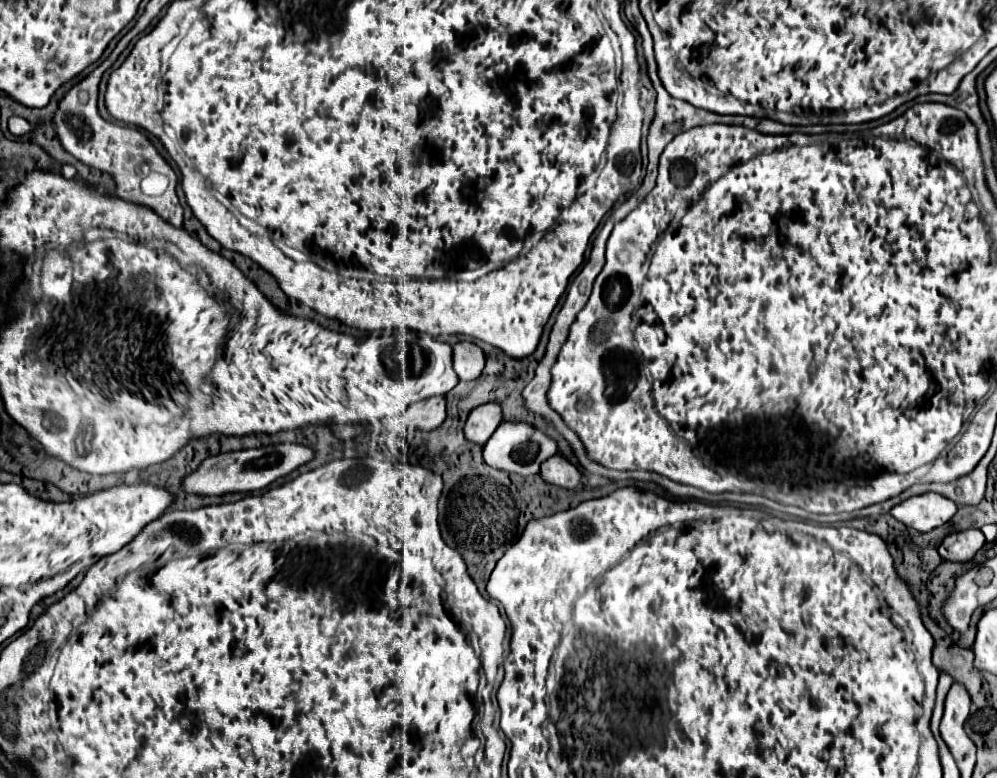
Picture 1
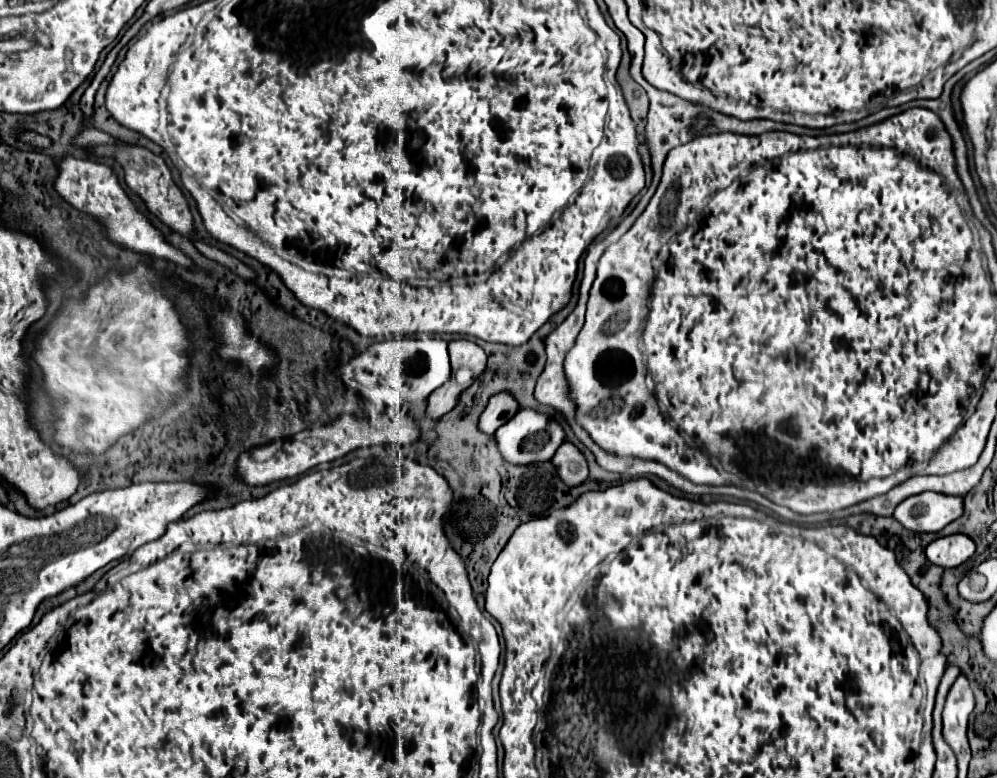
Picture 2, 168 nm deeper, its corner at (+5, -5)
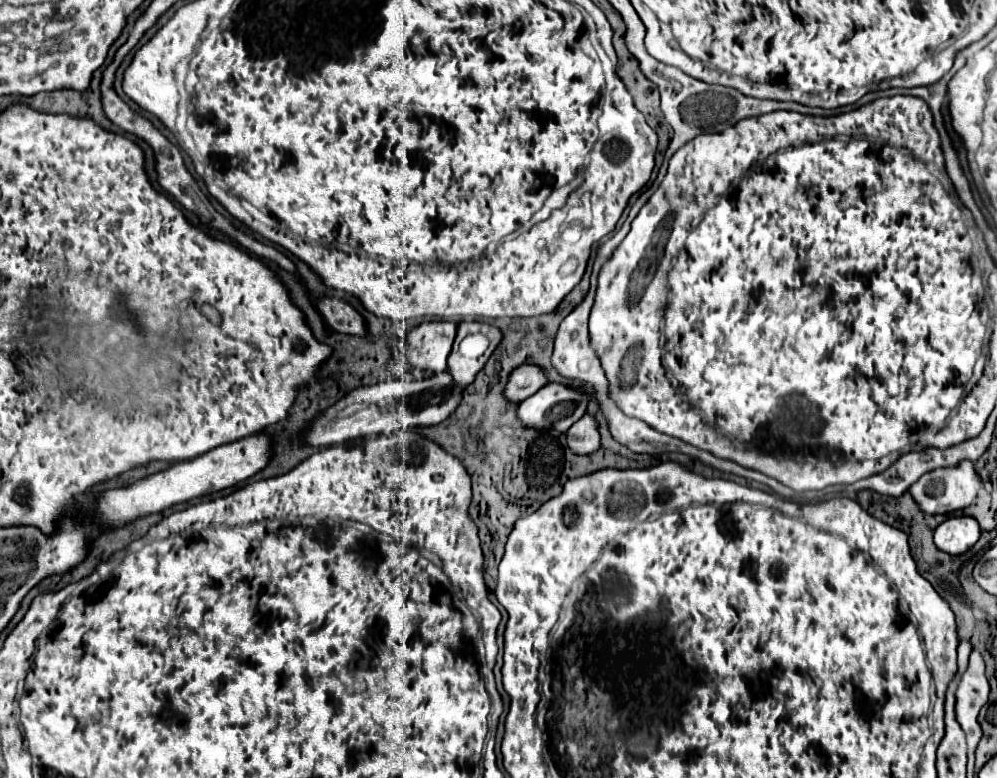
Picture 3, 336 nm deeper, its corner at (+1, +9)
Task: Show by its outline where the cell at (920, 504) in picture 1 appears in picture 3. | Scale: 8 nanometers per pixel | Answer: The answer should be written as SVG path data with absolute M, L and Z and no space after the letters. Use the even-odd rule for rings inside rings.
M960 462L958 466L922 474L922 478L910 486L910 494L920 510L928 514L946 514L970 506L978 494L978 486L980 478L974 464Z

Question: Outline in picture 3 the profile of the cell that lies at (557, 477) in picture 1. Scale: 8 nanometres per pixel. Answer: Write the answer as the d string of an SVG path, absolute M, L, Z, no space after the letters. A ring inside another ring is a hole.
M586 414L582 420L570 426L566 432L568 436L568 446L576 454L592 454L600 448L600 432L598 432L598 422L592 414Z

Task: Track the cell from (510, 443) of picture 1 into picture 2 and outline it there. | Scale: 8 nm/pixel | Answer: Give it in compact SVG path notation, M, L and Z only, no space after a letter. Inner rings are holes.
M520 410L510 422L506 422L496 430L494 438L498 444L498 452L506 462L526 466L526 464L538 464L550 460L556 454L558 446L564 442L564 430L560 428L558 422L550 420L546 414L534 410Z

